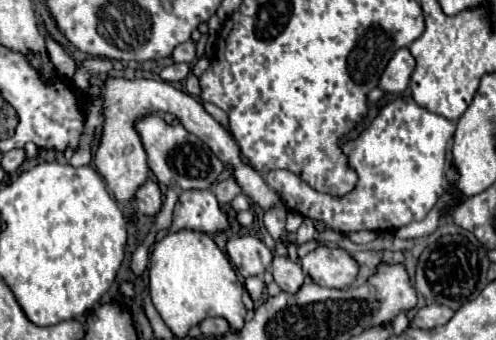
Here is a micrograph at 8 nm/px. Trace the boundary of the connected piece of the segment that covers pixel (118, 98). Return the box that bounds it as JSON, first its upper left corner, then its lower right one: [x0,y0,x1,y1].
[95,76,283,216]

